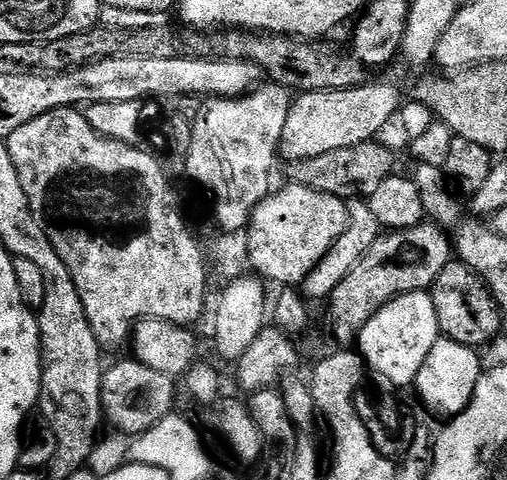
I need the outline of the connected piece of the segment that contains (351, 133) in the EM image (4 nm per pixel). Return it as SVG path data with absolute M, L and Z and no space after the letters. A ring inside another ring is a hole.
M391 82L359 85L352 85L350 90L309 90L300 93L292 101L285 120L285 132L281 132L280 159L287 164L309 160L313 156L325 156L325 152L337 152L379 136L387 121L394 119L401 109L399 90Z

